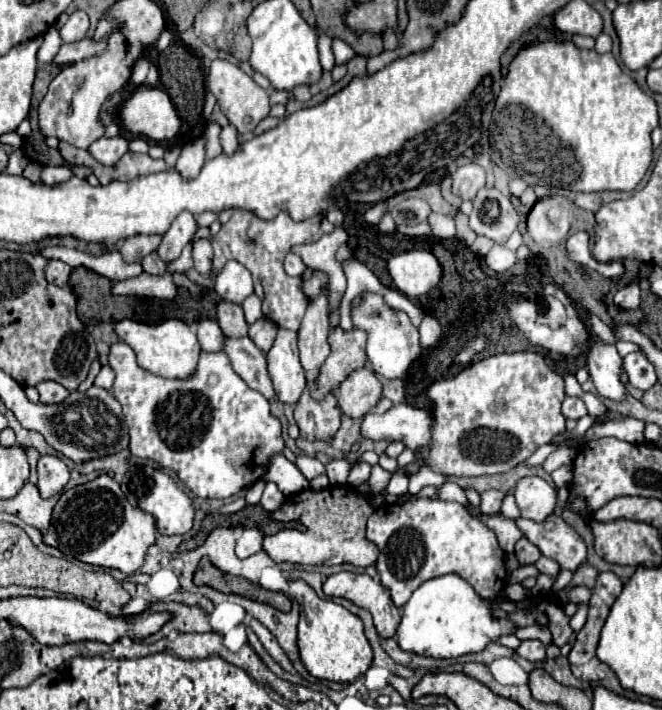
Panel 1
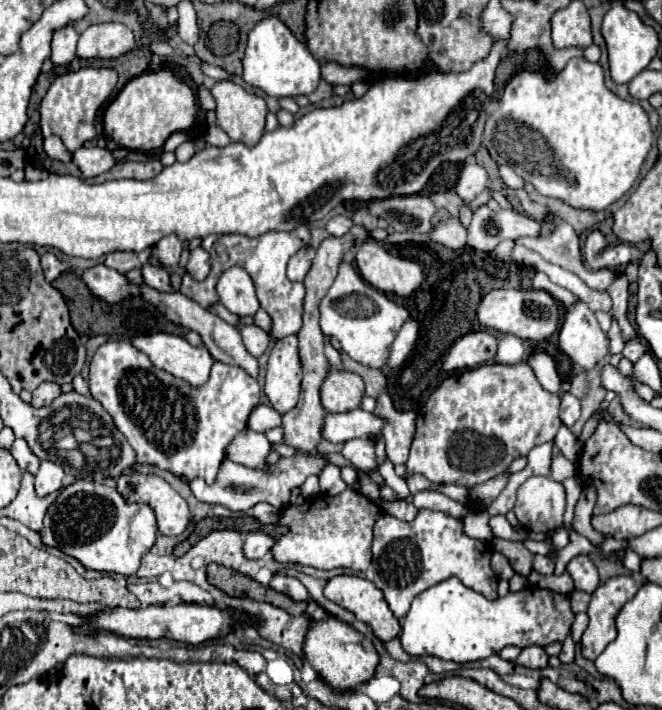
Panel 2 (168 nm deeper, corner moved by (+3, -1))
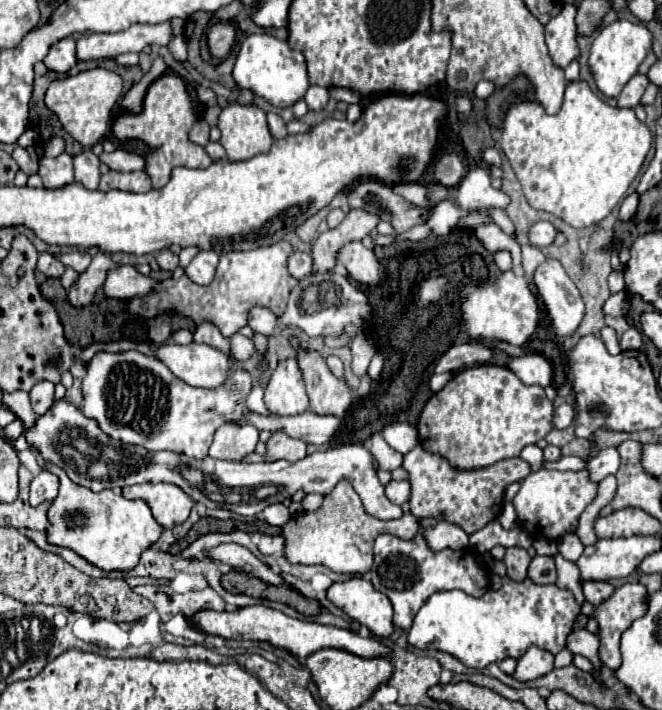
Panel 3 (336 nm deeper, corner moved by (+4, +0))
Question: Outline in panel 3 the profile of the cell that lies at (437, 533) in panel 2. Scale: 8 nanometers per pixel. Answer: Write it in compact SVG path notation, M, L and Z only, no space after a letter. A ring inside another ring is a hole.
M421 519L421 529L415 539L403 541L395 535L379 535L375 539L375 563L369 571L371 583L377 591L385 593L395 609L393 623L403 631L409 631L415 619L415 613L423 607L427 597L437 591L451 591L459 589L471 597L481 597L489 589L489 573L485 567L479 565L477 553L471 549L465 551L431 551L421 535L425 527L435 525L435 519Z

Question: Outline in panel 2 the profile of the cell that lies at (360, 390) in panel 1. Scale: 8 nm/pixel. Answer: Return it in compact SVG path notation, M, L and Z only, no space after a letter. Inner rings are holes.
M332 368L322 384L320 398L328 412L344 414L356 410L364 398L364 380L354 372Z

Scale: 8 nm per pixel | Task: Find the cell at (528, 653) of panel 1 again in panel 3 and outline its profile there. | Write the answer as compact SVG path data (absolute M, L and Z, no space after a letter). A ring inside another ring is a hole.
M531 647L519 661L515 669L515 679L517 681L531 681L543 677L543 673L549 673L553 669L553 655L539 649Z

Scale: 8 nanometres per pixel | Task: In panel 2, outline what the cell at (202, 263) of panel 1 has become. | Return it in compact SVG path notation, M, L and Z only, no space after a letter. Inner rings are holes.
M202 246L190 250L190 260L186 264L186 270L196 280L204 280L208 276L208 272L210 272L210 256Z

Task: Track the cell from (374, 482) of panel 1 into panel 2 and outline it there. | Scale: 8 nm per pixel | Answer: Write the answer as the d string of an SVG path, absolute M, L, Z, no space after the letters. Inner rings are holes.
M520 362L520 364L482 364L478 368L472 368L472 370L464 370L456 376L450 376L446 378L428 398L428 402L422 406L422 410L418 412L418 420L416 420L416 436L414 436L414 442L412 442L412 450L410 450L410 458L406 462L406 472L408 476L412 474L422 474L426 476L428 480L432 482L452 482L452 484L460 484L460 486L474 486L474 484L480 484L480 482L486 482L494 476L498 476L500 472L506 472L508 466L520 458L520 456L526 456L534 446L542 444L542 442L548 442L548 440L554 440L558 428L560 428L560 418L558 418L558 408L560 408L560 396L556 394L550 394L548 390L544 390L536 378L536 374L532 374L532 368L526 364L526 362Z

